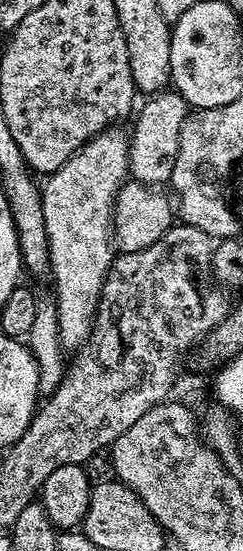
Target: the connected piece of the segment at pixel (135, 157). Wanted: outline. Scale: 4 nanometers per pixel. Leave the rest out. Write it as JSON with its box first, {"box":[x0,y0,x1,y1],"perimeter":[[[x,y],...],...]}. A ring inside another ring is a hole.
{"box":[129,89,189,185],"perimeter":[[[174,89],[156,91],[146,102],[139,116],[138,111],[134,116],[135,128],[129,131],[129,175],[136,183],[167,185],[171,182],[181,129],[188,117],[189,108],[185,97],[181,97],[181,93]]]}

